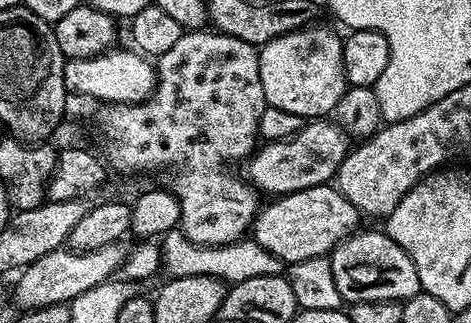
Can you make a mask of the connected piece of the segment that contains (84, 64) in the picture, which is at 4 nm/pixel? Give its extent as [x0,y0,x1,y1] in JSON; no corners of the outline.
[63,48,157,104]

